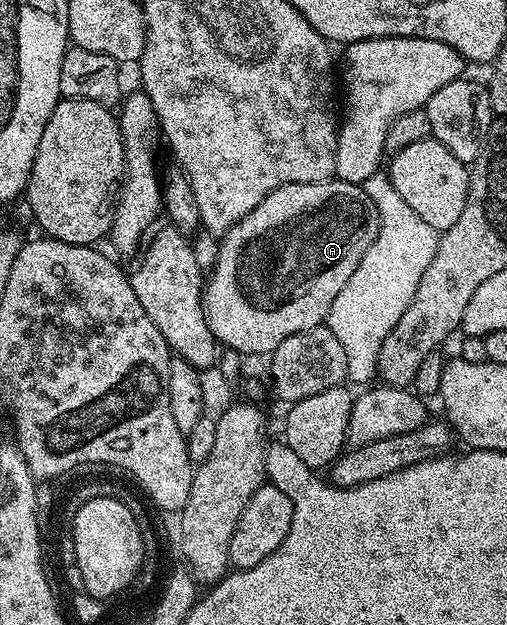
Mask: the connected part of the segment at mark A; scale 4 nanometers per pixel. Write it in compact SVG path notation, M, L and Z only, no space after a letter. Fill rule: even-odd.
M330 179L291 183L271 191L255 211L231 226L220 238L219 259L203 289L205 318L213 338L238 355L271 355L283 339L322 324L328 318L331 303L335 303L335 295L343 291L347 279L355 275L359 259L363 259L367 247L375 243L375 235L379 235L379 211L362 186Z

